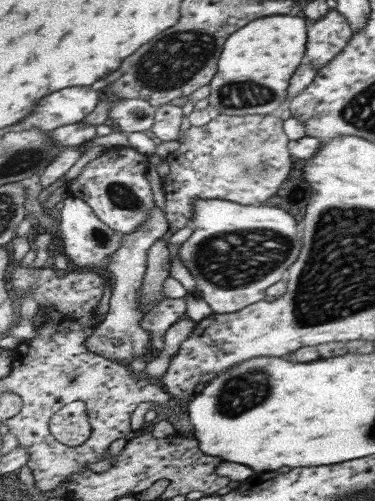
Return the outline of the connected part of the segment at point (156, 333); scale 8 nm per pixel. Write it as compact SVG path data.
M167 298L159 302L151 313L146 313L146 315L143 316L140 320L140 327L146 332L151 332L151 347L159 351L162 351L162 349L166 347L166 343L164 343L166 331L168 331L174 323L187 316L187 308L188 303L186 298Z

